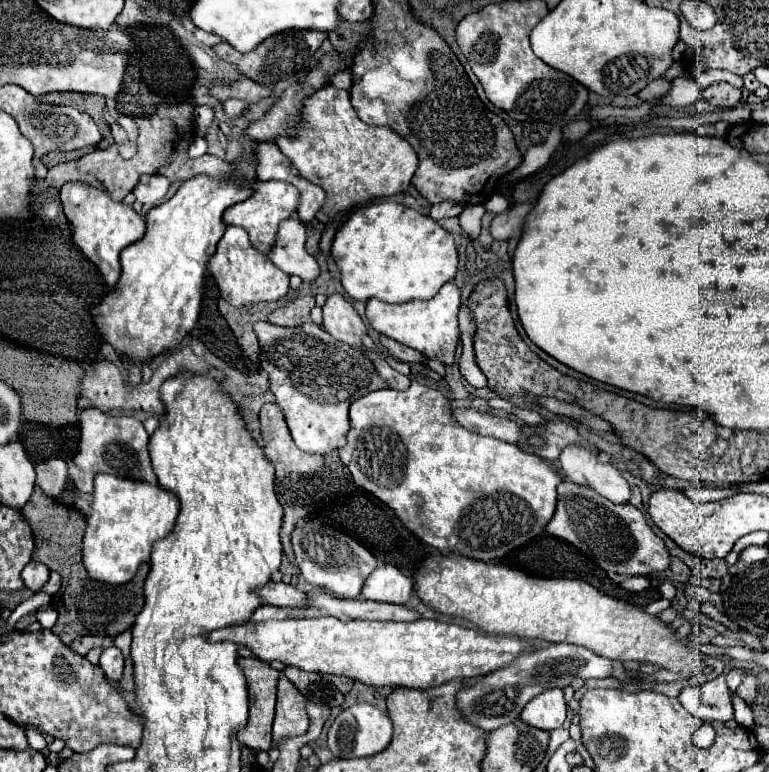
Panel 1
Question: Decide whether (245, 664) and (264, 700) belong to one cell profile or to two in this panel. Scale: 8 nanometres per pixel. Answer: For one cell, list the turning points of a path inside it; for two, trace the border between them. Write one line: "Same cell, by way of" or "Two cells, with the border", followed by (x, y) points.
Same cell, by way of (251, 682)

